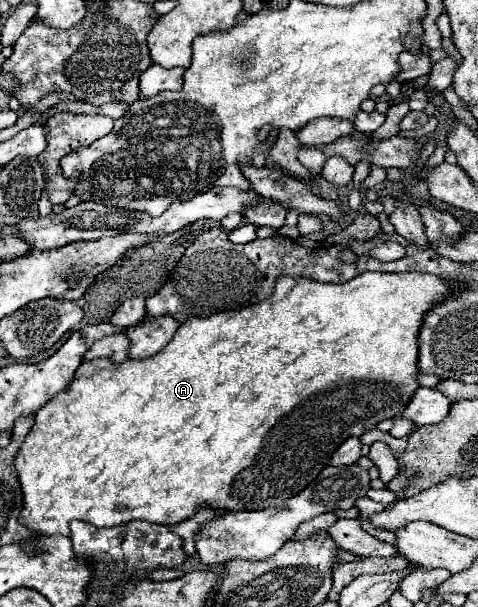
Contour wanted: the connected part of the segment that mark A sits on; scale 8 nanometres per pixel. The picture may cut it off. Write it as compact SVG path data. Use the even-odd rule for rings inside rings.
M410 271L410 273L362 273L346 283L318 283L314 279L308 277L298 277L298 275L282 275L278 277L276 285L274 285L274 293L270 295L270 299L266 299L264 303L256 303L256 305L248 305L248 307L240 307L240 309L230 309L230 311L220 311L214 313L210 317L190 317L186 323L180 325L180 329L176 331L176 335L172 337L172 341L154 357L150 359L126 359L118 365L114 365L108 359L92 359L92 361L84 361L74 379L70 381L68 389L58 393L54 399L50 399L50 403L46 403L38 413L36 413L36 425L30 431L30 437L26 437L26 443L22 445L22 449L16 455L16 471L18 471L18 479L22 485L22 493L24 493L24 509L20 513L20 521L30 527L32 531L42 531L42 535L52 535L52 533L62 533L62 535L70 535L68 523L72 519L80 519L80 521L90 521L96 527L114 527L114 525L122 525L128 523L132 519L144 519L148 523L160 523L160 525L170 525L170 523L178 523L184 519L190 519L190 515L196 513L196 509L202 503L210 503L214 509L220 511L254 511L254 509L268 509L268 507L280 507L290 495L296 495L298 491L302 491L306 485L310 485L316 475L328 465L332 451L338 449L338 443L346 441L348 437L360 437L366 431L374 429L380 421L384 419L394 419L396 415L402 415L402 407L406 407L406 403L410 403L410 395L414 395L414 391L420 387L416 377L418 377L418 333L420 327L424 323L424 315L436 307L438 303L446 301L448 297L452 297L456 291L460 289L460 283L456 281L448 281L442 279L438 275L428 275L428 273L418 273L418 271Z

